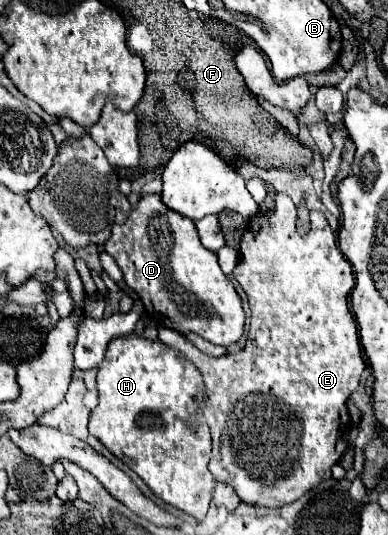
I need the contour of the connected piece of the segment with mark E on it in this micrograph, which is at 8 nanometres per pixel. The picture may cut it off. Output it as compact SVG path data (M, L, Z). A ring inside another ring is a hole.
M277 193L271 213L251 217L241 239L241 261L233 275L251 307L249 337L239 353L225 357L203 355L185 335L163 327L159 327L159 339L185 353L197 365L207 385L209 397L203 417L213 437L209 461L213 477L231 485L245 503L283 507L297 501L321 481L331 479L331 467L347 451L351 421L345 401L359 387L367 367L359 345L357 323L347 305L347 295L353 289L353 269L339 251L325 215L311 211L311 229L299 235L295 227L295 203L285 193Z

